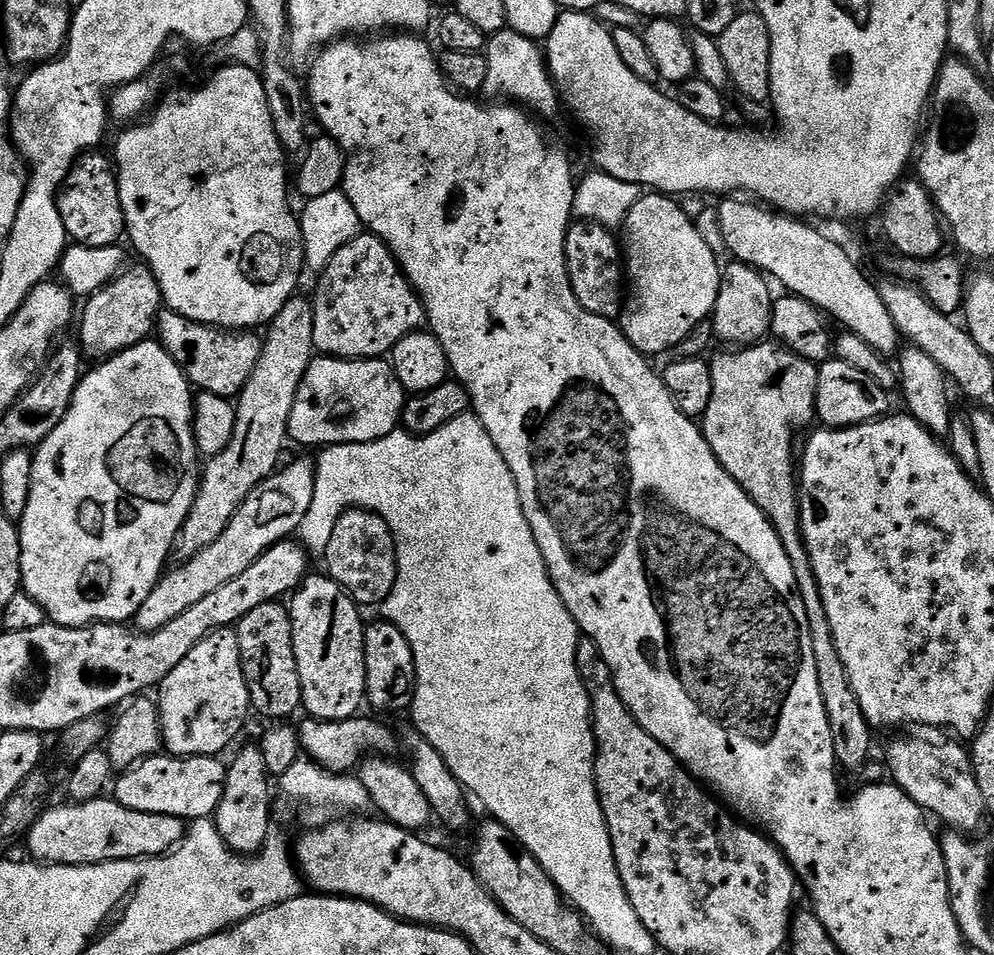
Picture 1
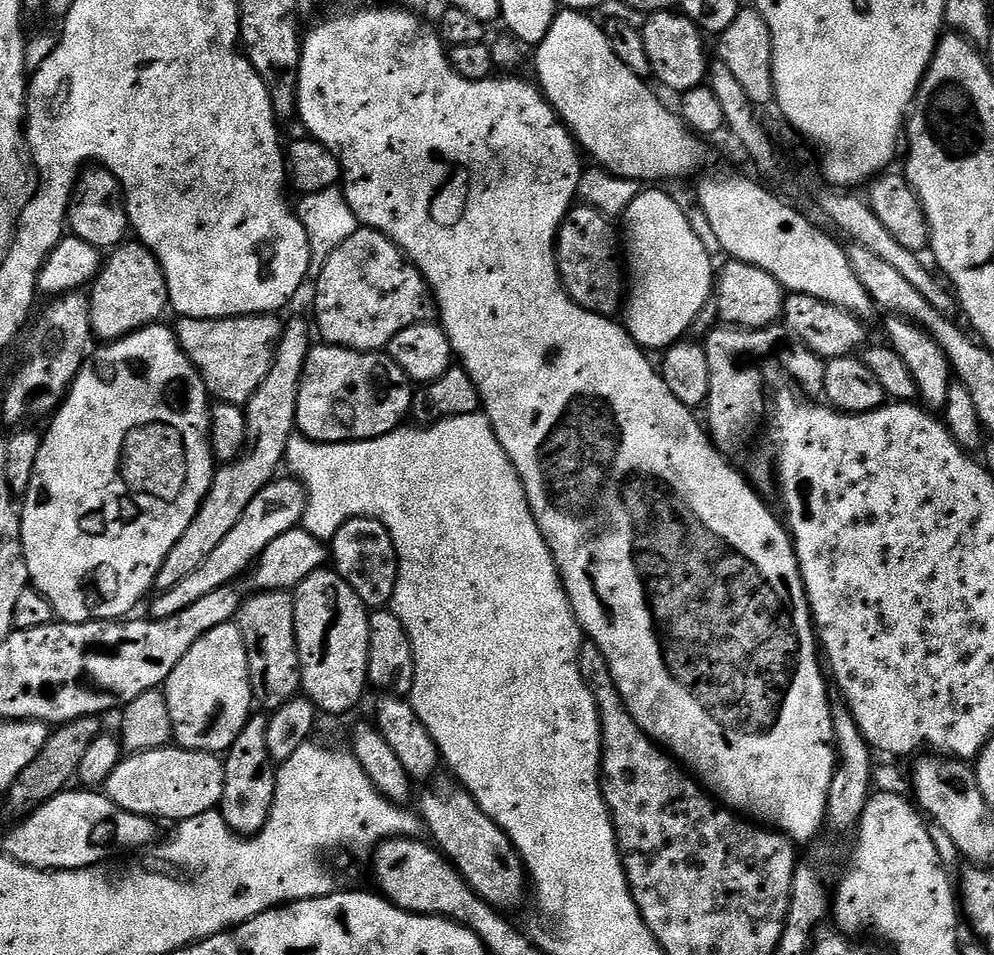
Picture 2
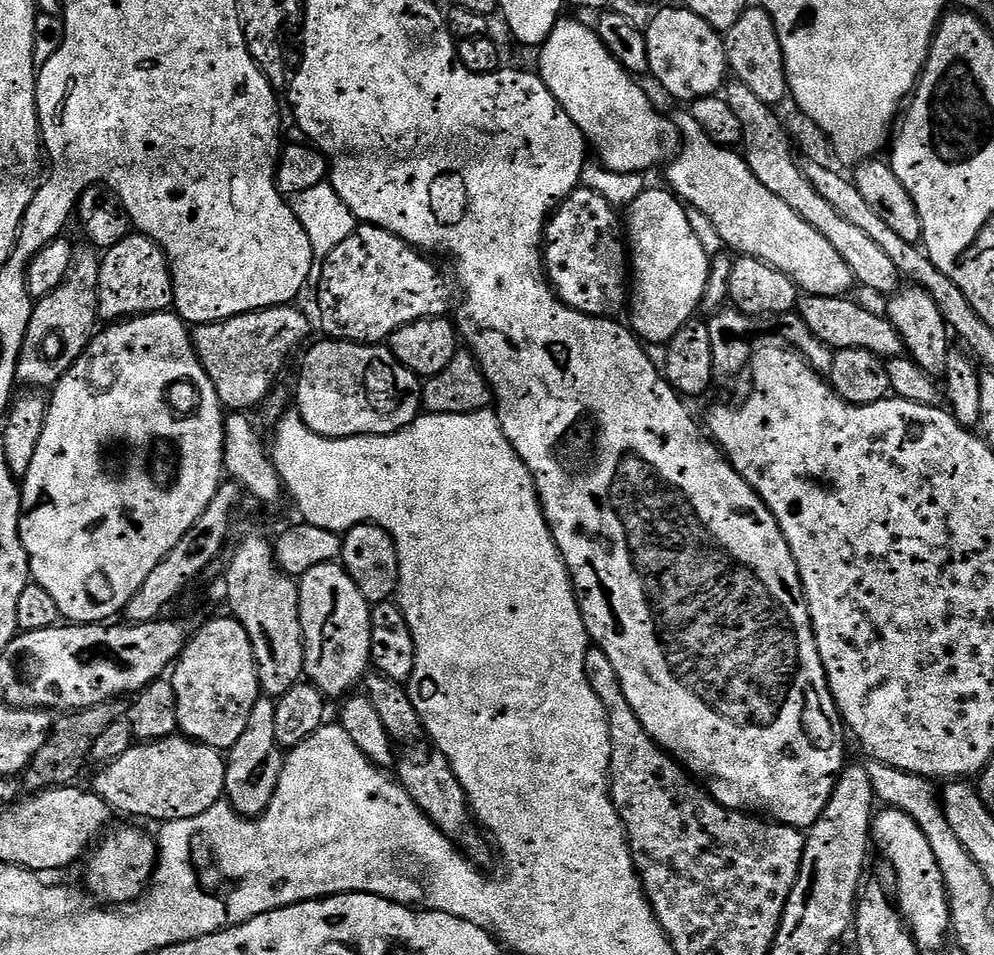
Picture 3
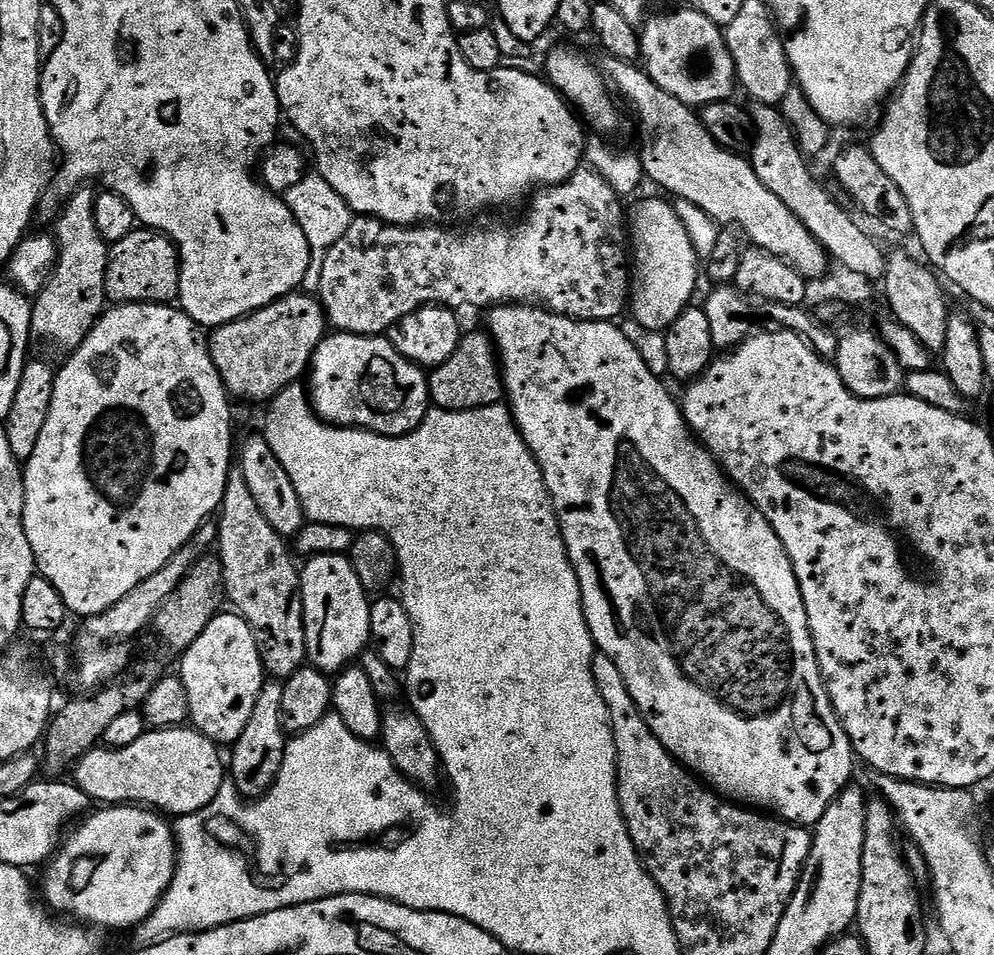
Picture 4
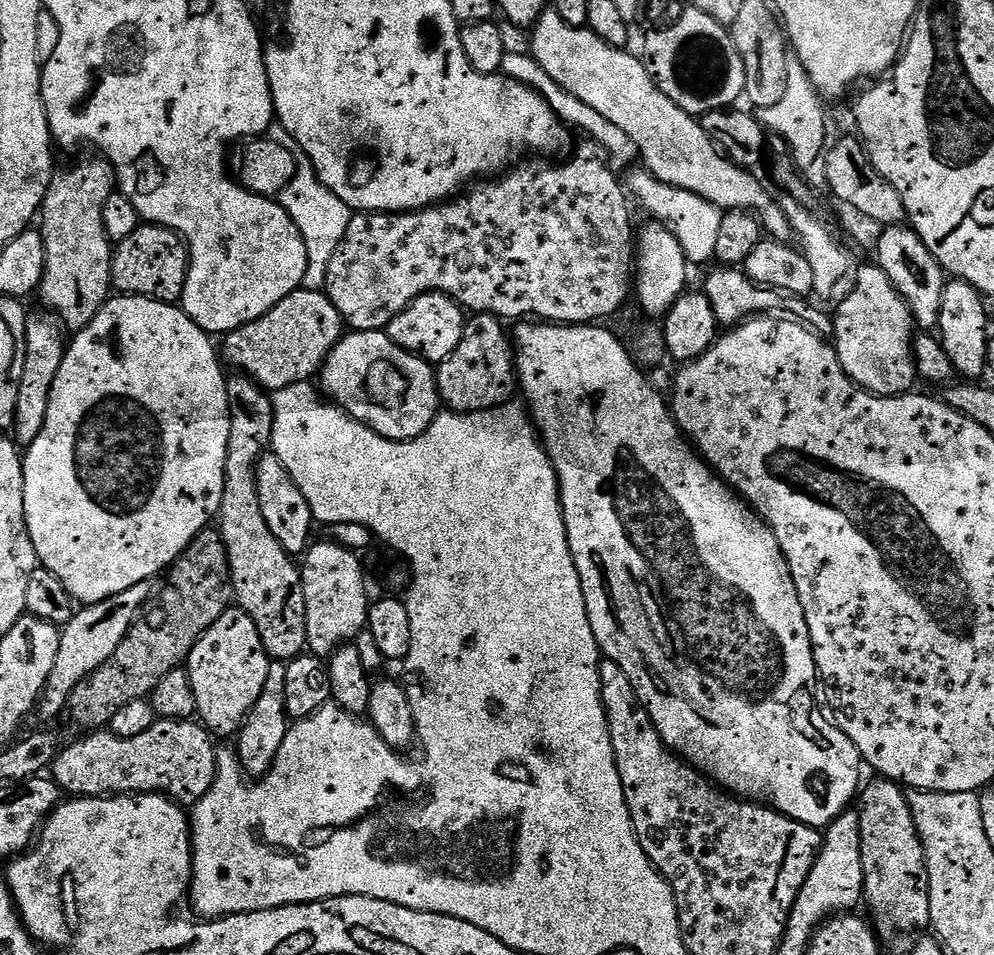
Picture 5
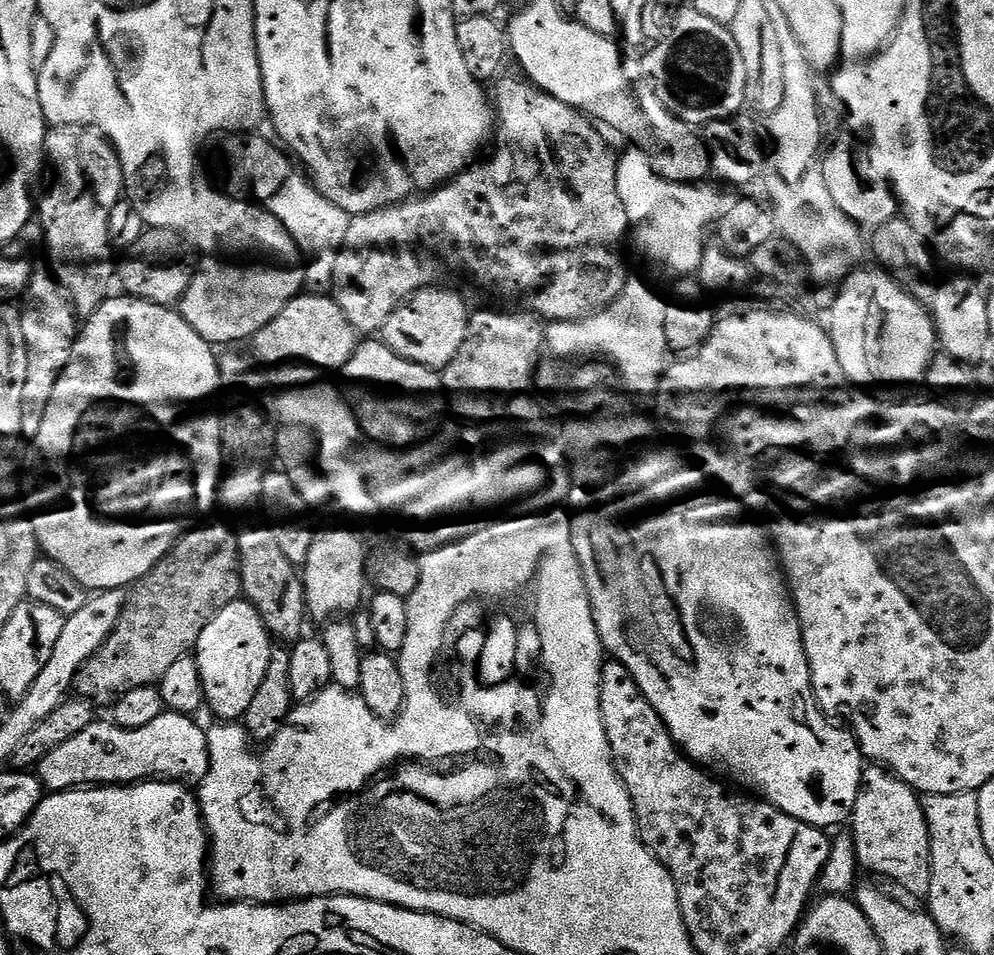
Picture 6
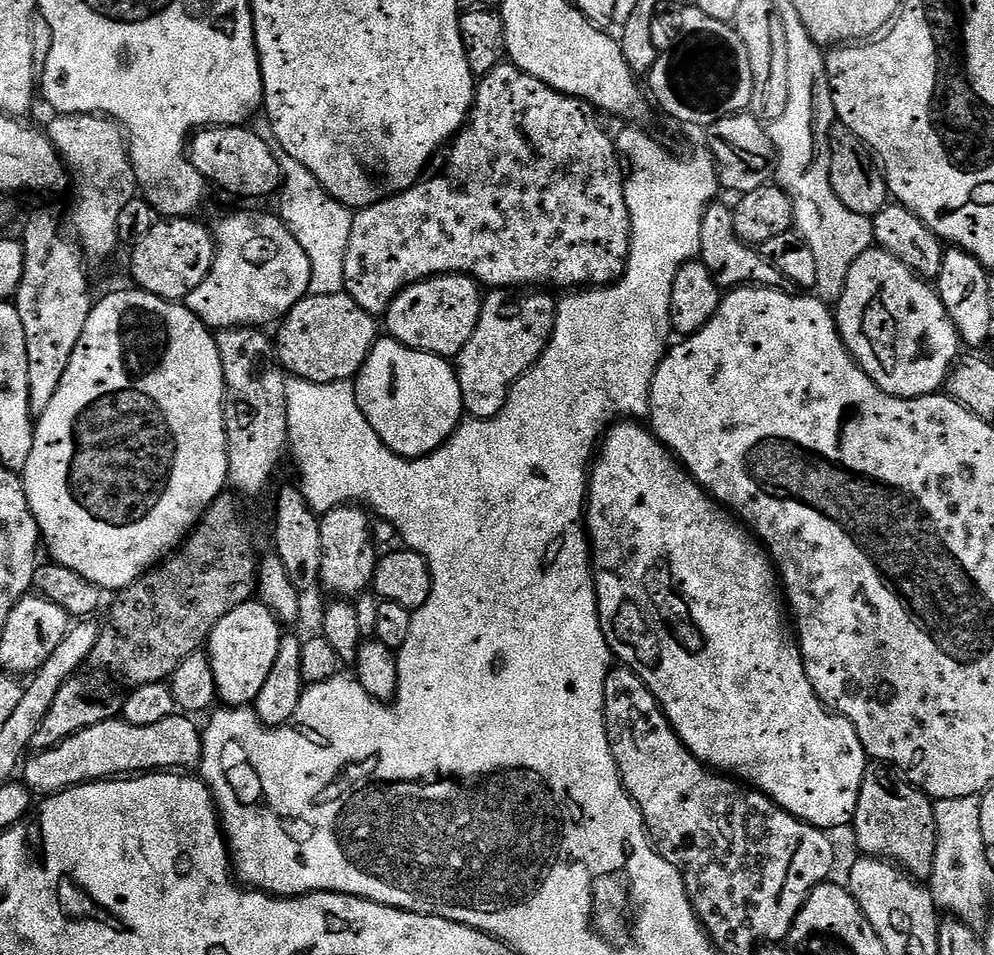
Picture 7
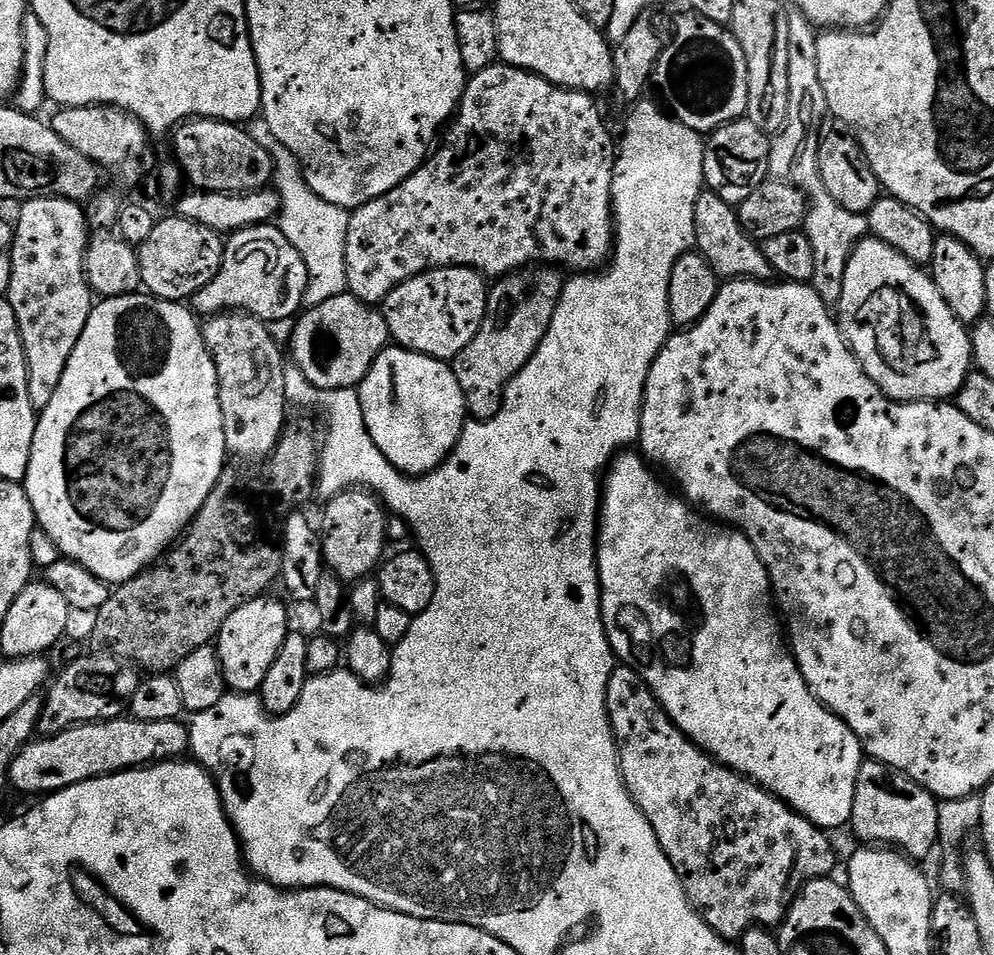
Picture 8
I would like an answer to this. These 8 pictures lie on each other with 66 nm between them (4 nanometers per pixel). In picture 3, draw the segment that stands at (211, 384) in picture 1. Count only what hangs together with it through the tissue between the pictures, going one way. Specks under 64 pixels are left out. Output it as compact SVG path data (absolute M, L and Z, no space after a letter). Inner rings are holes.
M296 306L264 308L261 312L247 312L228 320L215 320L212 324L197 324L191 329L191 334L196 357L206 374L215 382L220 403L232 412L247 413L248 408L256 408L259 404L261 407L267 401L268 393L277 387L276 379L287 366L288 359L296 351L301 351L300 343L308 336L308 320Z

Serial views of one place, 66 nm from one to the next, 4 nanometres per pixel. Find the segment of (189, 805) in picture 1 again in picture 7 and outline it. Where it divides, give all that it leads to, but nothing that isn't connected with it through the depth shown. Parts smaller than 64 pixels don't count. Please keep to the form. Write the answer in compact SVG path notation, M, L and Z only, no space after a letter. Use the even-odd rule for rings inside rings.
M184 714L154 722L154 726L134 726L123 718L113 718L98 726L90 726L53 748L29 755L22 764L23 783L33 793L55 794L65 788L98 780L128 778L133 774L166 772L169 770L192 770L199 765L204 752L201 729L195 719Z

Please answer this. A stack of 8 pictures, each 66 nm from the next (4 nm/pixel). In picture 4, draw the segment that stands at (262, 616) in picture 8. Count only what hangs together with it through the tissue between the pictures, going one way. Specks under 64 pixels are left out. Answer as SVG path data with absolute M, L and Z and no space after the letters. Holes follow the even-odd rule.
M235 610L221 611L194 638L194 642L179 657L178 675L182 686L186 686L186 702L188 703L188 719L191 727L210 738L217 746L231 746L246 730L246 722L250 722L250 714L254 714L254 702L258 702L258 694L264 689L266 673L264 663L258 650L258 642L254 638L254 630L244 621L243 616Z

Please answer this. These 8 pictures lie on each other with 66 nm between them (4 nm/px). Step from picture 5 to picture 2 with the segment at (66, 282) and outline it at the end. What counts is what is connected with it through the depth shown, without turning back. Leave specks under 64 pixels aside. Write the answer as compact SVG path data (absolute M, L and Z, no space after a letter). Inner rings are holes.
M64 294L49 304L52 305L41 314L40 321L31 325L28 357L13 378L8 397L4 400L4 420L8 424L16 424L12 426L28 426L31 420L51 417L64 403L72 383L94 348L87 295Z

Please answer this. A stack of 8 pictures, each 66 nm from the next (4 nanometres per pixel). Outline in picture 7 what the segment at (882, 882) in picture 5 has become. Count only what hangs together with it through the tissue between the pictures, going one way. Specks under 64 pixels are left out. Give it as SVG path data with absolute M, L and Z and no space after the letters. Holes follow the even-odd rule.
M869 766L864 771L862 786L856 803L856 813L852 815L851 831L856 831L856 844L868 858L887 860L903 870L917 882L928 882L934 870L936 826L933 801L919 788L894 775L888 766Z

